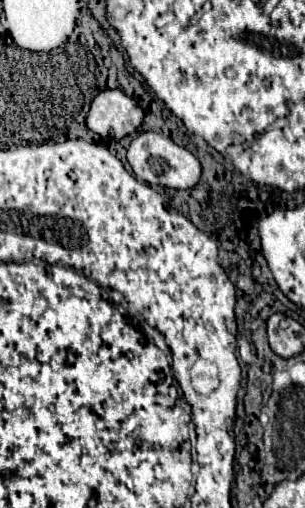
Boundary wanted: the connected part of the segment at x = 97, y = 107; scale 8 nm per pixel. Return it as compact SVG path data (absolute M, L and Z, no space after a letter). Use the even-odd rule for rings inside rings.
M107 89L93 99L85 125L101 137L123 139L137 131L143 115L145 113L135 99L119 89Z

